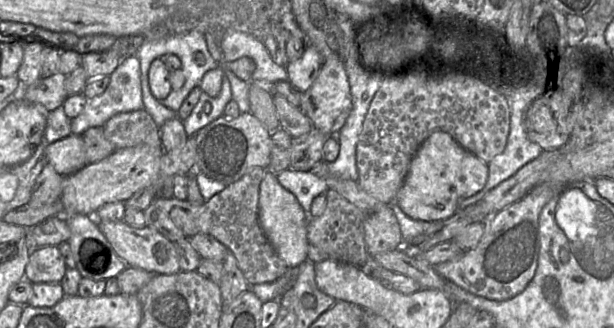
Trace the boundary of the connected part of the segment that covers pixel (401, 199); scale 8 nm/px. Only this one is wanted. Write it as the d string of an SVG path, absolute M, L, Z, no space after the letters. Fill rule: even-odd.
M433 132L415 153L396 203L412 219L436 221L453 216L459 204L481 191L488 180L488 163L463 148L449 133Z

